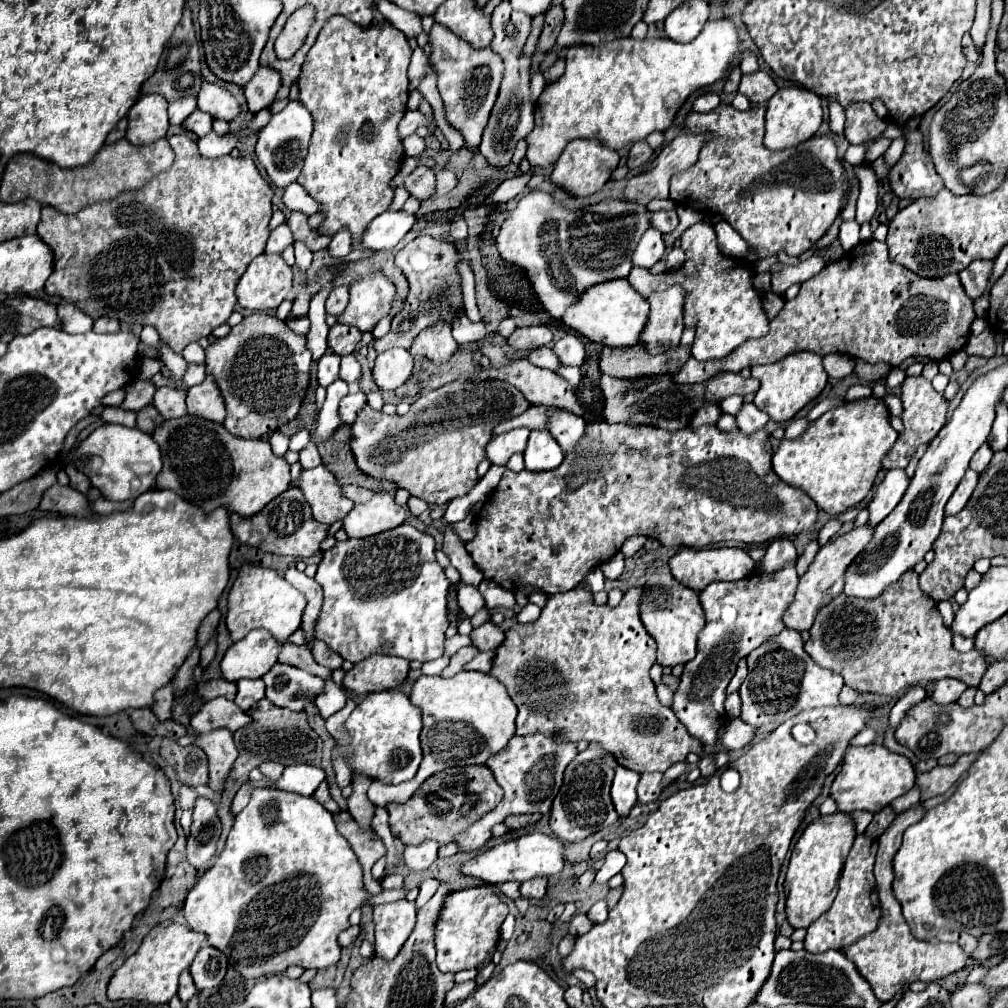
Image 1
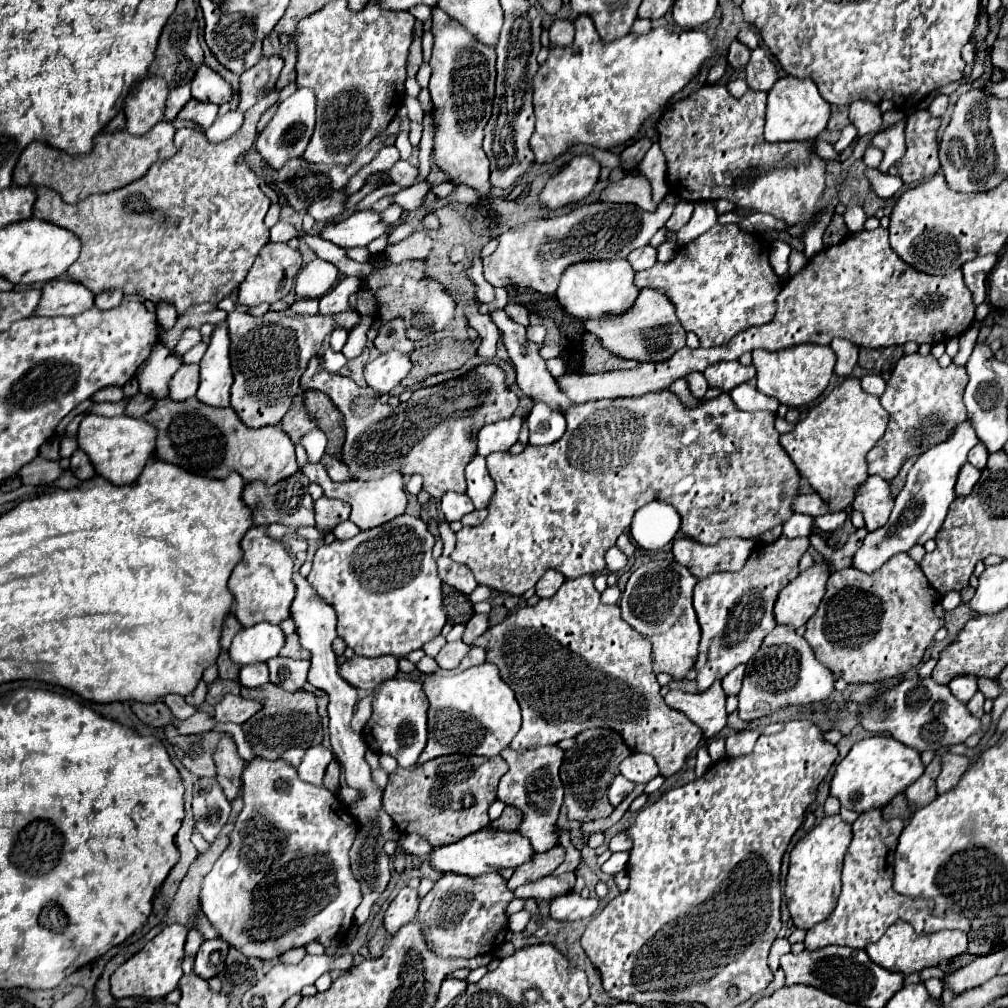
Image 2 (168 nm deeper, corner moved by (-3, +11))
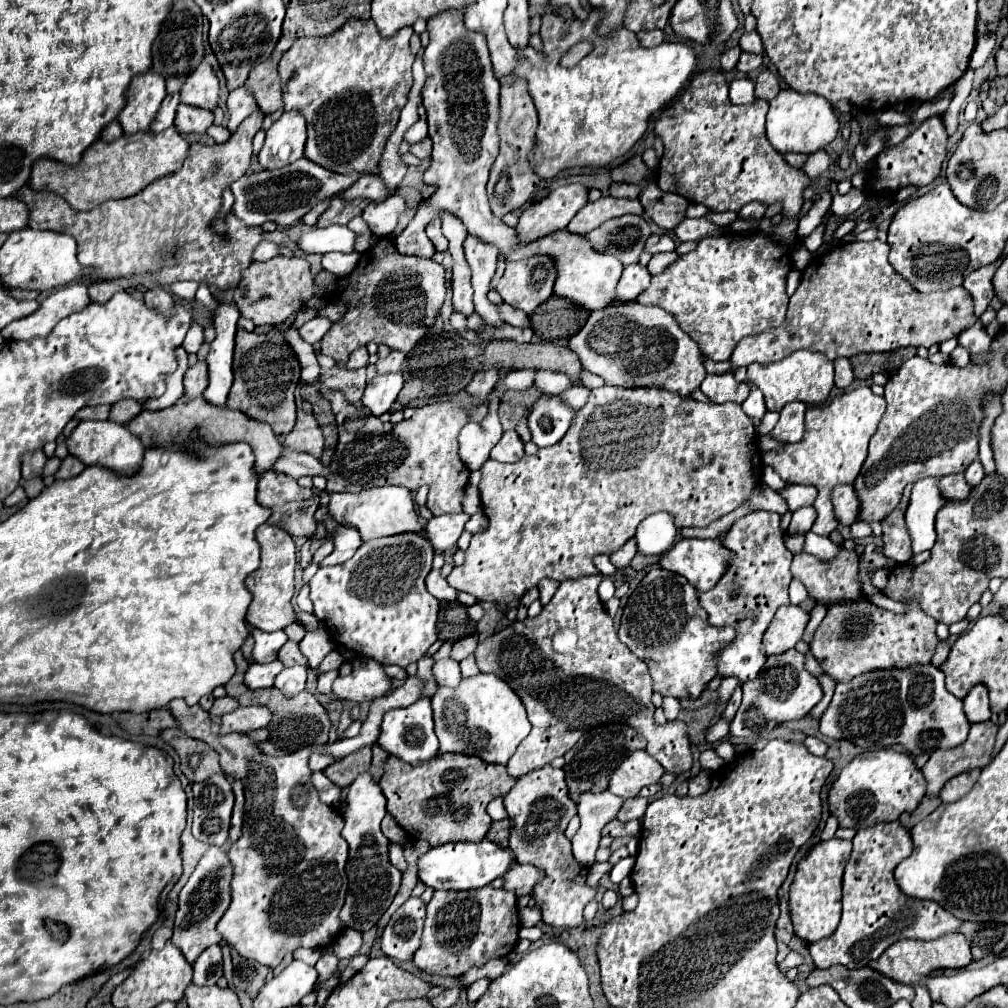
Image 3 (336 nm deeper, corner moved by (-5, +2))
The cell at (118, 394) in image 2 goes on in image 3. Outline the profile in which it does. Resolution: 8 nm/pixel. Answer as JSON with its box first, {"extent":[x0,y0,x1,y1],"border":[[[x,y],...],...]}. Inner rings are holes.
{"extent":[75,406,109,420],"border":[[[87,406],[75,414],[75,420],[107,420],[109,406]]]}

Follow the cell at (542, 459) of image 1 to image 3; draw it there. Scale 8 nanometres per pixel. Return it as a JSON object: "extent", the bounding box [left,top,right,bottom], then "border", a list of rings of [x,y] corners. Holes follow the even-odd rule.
{"extent":[527,396,575,446],"border":[[[543,396],[539,402],[533,404],[531,414],[527,418],[531,440],[539,446],[553,446],[557,444],[571,426],[575,418],[575,410],[563,402],[559,396]]]}

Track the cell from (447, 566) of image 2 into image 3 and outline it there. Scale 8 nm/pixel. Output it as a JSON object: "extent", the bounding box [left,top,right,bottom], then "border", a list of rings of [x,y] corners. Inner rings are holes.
{"extent":[427,570,457,600],"border":[[[431,570],[427,576],[427,590],[437,598],[437,600],[455,600],[457,590],[449,586],[449,582],[441,576],[439,570]]]}

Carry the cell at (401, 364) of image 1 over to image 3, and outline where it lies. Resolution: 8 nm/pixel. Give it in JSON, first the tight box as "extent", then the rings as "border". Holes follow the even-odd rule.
{"extent":[361,372,403,416],"border":[[[399,372],[397,374],[377,374],[373,380],[367,382],[361,404],[369,408],[373,416],[381,416],[391,410],[401,388],[403,388],[403,376]]]}

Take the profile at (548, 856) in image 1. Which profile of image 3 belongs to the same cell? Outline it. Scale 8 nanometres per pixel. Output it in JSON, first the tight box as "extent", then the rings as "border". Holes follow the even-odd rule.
{"extent":[417,838,513,890],"border":[[[485,838],[481,842],[447,842],[433,846],[417,860],[417,868],[419,880],[433,890],[473,890],[503,876],[509,870],[511,860],[513,856],[507,850]]]}

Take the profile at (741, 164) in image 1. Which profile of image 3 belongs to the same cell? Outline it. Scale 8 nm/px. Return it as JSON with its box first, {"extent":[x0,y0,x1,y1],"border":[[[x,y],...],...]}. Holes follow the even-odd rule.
{"extent":[655,72,809,216],"border":[[[699,72],[687,86],[687,90],[663,108],[661,116],[655,122],[655,134],[661,136],[665,152],[657,168],[657,186],[663,192],[675,192],[685,196],[691,204],[705,204],[711,212],[739,212],[745,204],[757,200],[765,204],[783,202],[783,216],[797,216],[803,204],[803,190],[809,184],[809,178],[803,170],[789,166],[783,156],[771,148],[765,136],[765,116],[768,102],[755,100],[747,106],[735,106],[729,100],[729,84],[721,72]]]}

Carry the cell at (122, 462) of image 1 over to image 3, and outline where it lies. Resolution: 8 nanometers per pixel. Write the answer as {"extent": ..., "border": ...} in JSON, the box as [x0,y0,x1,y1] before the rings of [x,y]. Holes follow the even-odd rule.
{"extent":[67,420,145,474],"border":[[[111,420],[79,422],[79,426],[67,438],[67,448],[69,448],[69,454],[79,458],[85,466],[99,464],[99,466],[117,470],[121,474],[131,474],[133,470],[137,470],[145,452],[145,446],[141,444],[141,440],[137,440],[137,436],[133,436],[123,424],[113,424]]]}

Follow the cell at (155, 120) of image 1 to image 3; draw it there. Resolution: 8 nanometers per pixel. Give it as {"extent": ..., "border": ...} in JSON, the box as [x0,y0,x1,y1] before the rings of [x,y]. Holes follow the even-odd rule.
{"extent":[117,72,165,136],"border":[[[145,72],[133,76],[125,90],[125,106],[117,116],[123,134],[131,136],[135,132],[147,132],[165,96],[165,78],[161,74]]]}

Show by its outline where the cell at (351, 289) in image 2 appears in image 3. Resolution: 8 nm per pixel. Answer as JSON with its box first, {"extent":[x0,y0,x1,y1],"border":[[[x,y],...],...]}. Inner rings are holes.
{"extent":[299,316,331,344],"border":[[[317,316],[317,318],[309,320],[307,324],[303,324],[303,326],[299,328],[299,336],[301,336],[305,342],[315,344],[315,342],[319,342],[319,340],[325,336],[325,332],[327,332],[329,328],[331,328],[331,320],[325,318],[325,316]]]}

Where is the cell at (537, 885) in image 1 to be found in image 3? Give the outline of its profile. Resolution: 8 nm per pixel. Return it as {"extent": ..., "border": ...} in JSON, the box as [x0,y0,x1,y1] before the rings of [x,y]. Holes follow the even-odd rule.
{"extent":[503,860,541,896],"border":[[[513,860],[511,868],[505,872],[503,878],[503,888],[505,890],[513,890],[517,896],[529,894],[533,884],[537,884],[537,880],[541,880],[541,872],[529,864],[519,864]]]}

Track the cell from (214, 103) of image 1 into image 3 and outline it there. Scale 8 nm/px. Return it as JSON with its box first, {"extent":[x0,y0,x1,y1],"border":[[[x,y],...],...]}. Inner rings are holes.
{"extent":[179,60,219,110],"border":[[[203,60],[185,80],[179,90],[181,102],[189,106],[199,106],[205,110],[213,110],[219,98],[219,80],[213,74],[213,68],[207,60]]]}

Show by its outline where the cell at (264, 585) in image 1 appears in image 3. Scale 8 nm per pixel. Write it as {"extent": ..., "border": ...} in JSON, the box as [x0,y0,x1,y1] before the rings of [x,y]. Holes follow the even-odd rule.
{"extent":[247,524,295,632],"border":[[[263,524],[257,528],[257,540],[261,544],[261,566],[247,576],[247,590],[253,596],[253,602],[247,610],[247,622],[265,632],[283,630],[295,622],[295,610],[291,604],[293,598],[293,572],[295,572],[295,542],[291,534],[277,524]]]}

